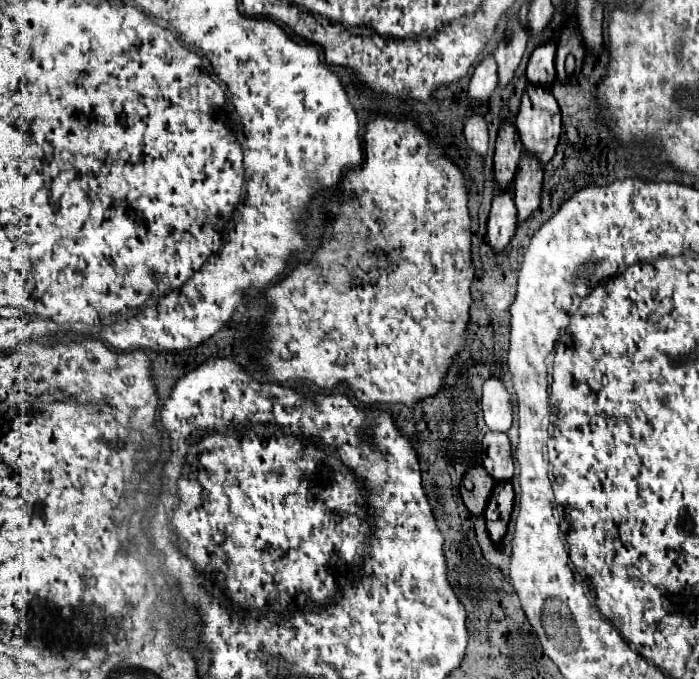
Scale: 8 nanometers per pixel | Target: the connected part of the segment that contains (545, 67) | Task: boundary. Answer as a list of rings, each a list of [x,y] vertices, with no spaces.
[[[552,41],[542,45],[542,47],[538,47],[530,55],[528,69],[526,69],[526,77],[528,77],[530,85],[550,91],[550,87],[552,87],[552,83],[556,79],[554,55],[556,55],[556,43],[552,43]]]

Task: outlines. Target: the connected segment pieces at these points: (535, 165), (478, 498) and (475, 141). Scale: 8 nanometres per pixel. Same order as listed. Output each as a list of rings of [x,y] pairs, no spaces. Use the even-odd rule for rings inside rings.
[[[526,155],[524,159],[520,159],[520,175],[516,175],[516,187],[514,187],[518,223],[524,223],[526,219],[530,219],[530,215],[536,213],[540,207],[542,173],[544,173],[544,167],[536,159],[530,159]]]
[[[472,467],[464,473],[462,485],[460,485],[460,495],[464,505],[472,515],[482,515],[488,503],[488,497],[494,489],[492,477],[484,471],[484,467]]]
[[[472,115],[466,119],[464,123],[464,137],[470,149],[474,149],[478,155],[486,155],[488,149],[488,127],[484,117],[480,115]]]

